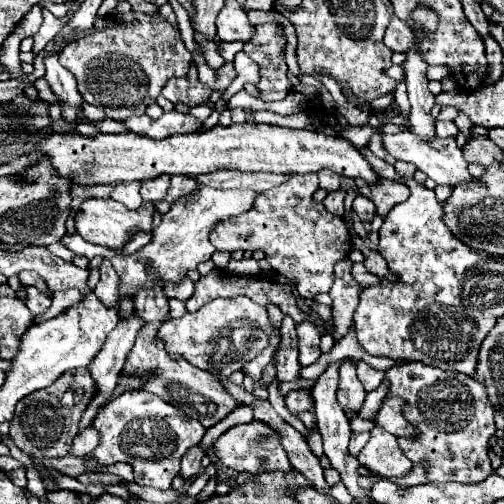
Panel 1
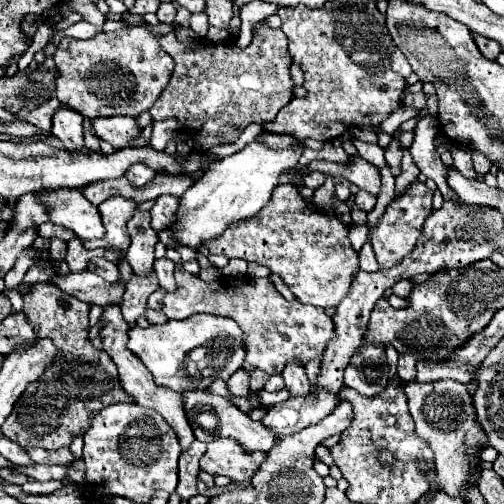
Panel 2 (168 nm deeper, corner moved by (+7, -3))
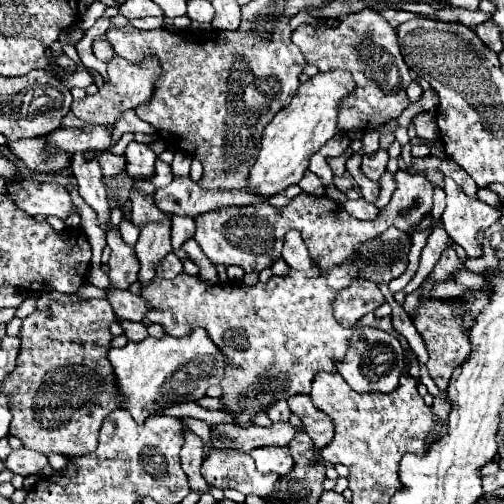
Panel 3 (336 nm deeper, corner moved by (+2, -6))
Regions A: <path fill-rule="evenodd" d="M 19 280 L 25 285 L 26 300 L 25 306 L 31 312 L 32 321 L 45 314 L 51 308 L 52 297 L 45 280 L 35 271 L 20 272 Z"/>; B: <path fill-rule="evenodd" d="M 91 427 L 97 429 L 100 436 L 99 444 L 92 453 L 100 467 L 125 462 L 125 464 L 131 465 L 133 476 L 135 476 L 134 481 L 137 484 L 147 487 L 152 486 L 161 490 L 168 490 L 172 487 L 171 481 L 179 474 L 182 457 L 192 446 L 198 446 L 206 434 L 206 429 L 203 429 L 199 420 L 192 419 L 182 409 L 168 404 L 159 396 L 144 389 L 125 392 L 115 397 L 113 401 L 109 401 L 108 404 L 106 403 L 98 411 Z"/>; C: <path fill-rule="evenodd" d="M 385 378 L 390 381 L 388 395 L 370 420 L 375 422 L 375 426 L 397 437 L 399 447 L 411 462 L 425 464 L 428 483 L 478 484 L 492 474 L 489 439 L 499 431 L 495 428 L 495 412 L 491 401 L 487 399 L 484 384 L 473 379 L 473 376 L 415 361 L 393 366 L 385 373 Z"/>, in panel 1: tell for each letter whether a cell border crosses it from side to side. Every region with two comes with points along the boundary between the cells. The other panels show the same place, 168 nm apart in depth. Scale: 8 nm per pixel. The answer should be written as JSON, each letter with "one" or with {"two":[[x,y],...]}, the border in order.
{"A":{"two":[[25,286],[27,284],[34,285],[49,294]]},"B":"one","C":{"two":[[388,395],[398,395],[404,401],[402,413],[416,433],[413,437],[397,437]]}}

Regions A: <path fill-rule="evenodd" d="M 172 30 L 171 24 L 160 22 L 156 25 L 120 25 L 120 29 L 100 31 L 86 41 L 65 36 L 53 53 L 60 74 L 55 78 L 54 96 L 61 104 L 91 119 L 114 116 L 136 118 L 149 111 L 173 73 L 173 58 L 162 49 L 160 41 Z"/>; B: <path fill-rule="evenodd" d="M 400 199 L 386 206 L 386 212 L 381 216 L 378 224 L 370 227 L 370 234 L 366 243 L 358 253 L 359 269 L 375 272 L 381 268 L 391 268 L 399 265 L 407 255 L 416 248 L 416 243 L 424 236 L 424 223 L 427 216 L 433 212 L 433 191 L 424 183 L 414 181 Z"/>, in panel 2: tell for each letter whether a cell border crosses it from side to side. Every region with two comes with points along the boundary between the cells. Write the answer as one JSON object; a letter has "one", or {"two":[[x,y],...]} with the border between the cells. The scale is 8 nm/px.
{"A":"one","B":{"two":[[370,233],[372,250],[376,261],[381,267]]}}

